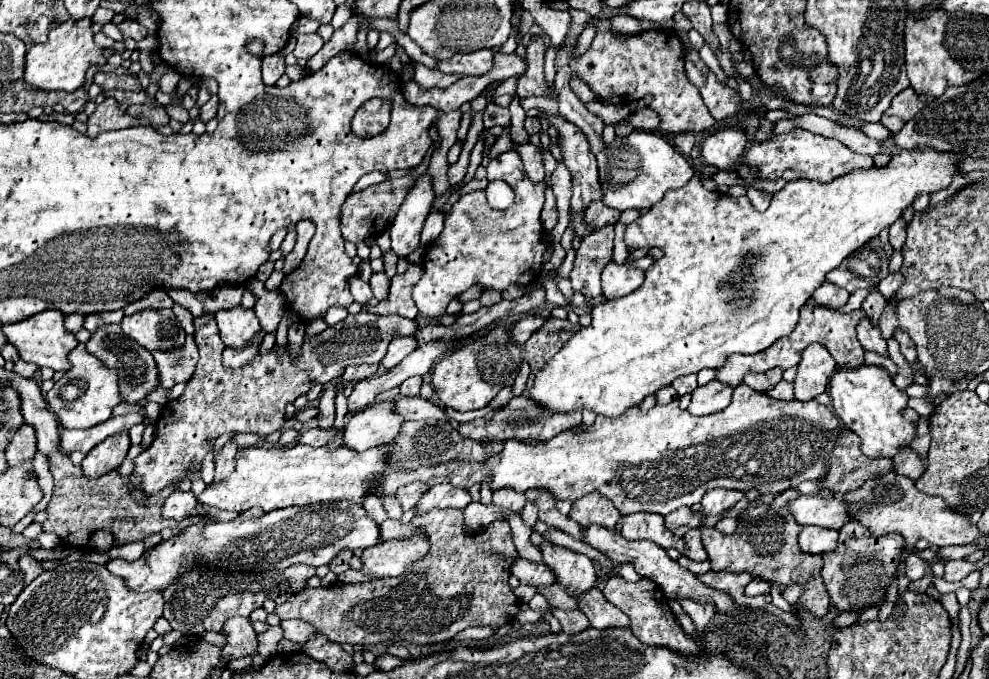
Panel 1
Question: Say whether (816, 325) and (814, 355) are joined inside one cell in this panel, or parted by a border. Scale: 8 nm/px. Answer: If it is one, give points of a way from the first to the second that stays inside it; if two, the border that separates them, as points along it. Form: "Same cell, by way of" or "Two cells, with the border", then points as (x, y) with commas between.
Two cells, with the border (797, 366), (804, 349), (813, 344), (820, 344), (828, 349), (830, 355), (832, 355), (837, 363), (837, 368)

